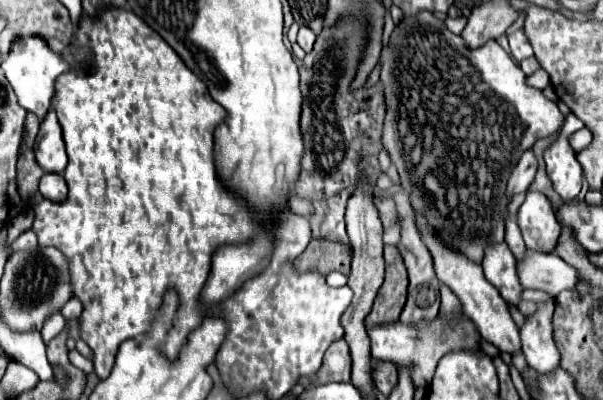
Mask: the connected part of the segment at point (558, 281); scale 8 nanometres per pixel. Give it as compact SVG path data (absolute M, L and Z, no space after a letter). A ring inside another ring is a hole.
M527 248L523 258L517 260L517 274L523 288L543 290L551 296L557 296L579 282L579 272L563 262L555 252L543 254L531 248Z

